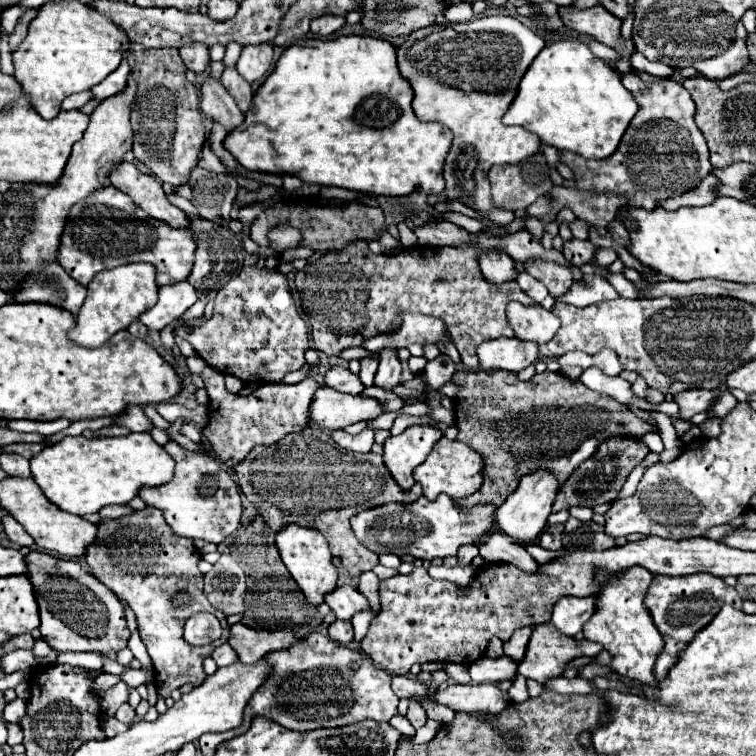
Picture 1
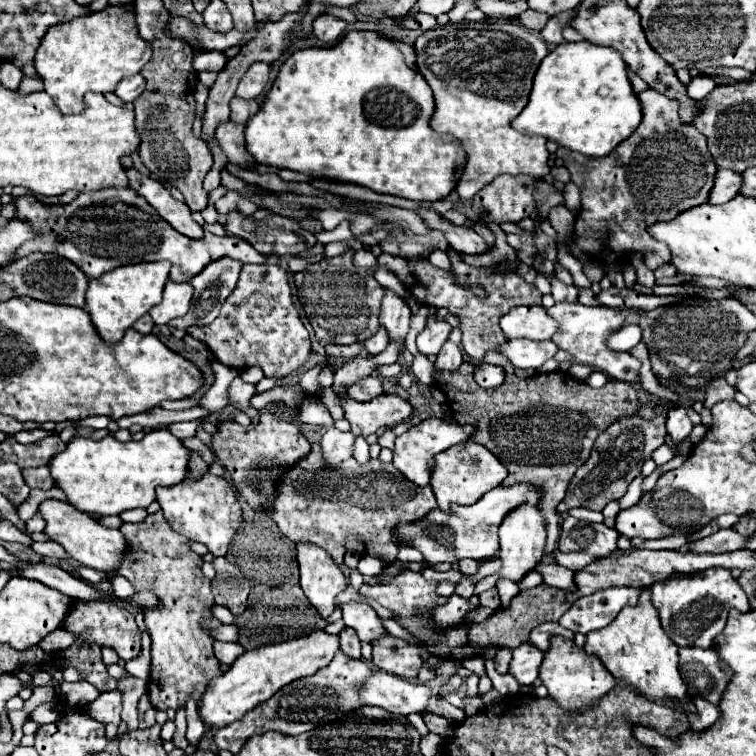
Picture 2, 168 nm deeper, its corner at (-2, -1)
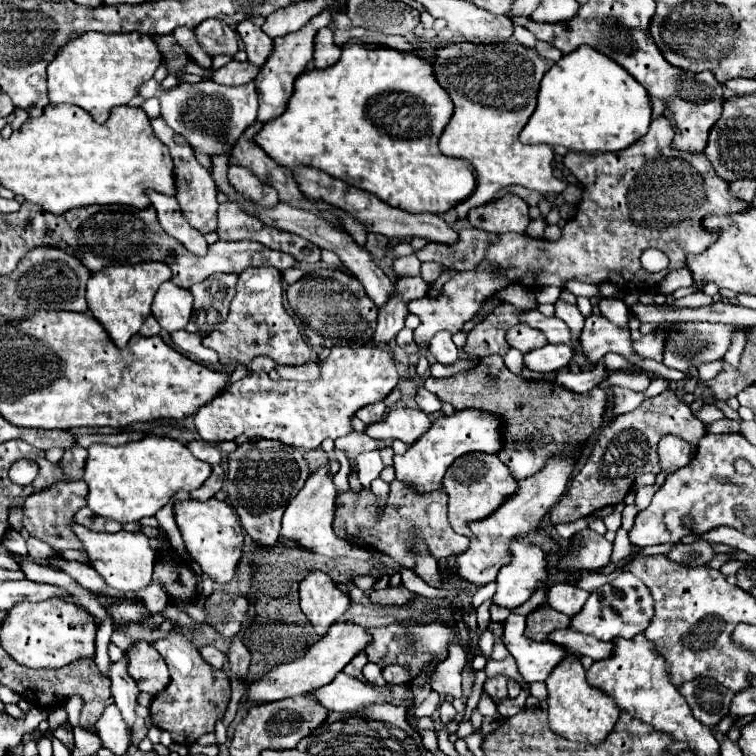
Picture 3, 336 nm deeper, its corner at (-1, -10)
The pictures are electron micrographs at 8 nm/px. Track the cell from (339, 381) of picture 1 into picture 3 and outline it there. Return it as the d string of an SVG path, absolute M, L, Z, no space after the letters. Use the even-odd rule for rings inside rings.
M375 402L375 406L363 406L363 410L359 410L359 414L355 416L365 424L371 424L371 422L379 422L385 416L385 410L387 406L383 402Z

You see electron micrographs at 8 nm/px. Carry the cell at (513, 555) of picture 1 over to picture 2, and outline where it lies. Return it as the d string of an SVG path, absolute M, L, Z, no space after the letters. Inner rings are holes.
M540 563L536 565L536 571L542 573L544 583L550 587L558 587L562 591L574 591L576 583L574 583L574 571L558 565L558 563Z

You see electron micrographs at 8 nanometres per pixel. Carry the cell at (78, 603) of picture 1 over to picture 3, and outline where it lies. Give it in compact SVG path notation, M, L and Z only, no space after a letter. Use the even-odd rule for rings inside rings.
M137 640L127 652L129 660L129 674L141 688L141 692L149 692L155 696L159 690L163 690L169 684L169 672L167 664L159 656L159 652L145 640Z

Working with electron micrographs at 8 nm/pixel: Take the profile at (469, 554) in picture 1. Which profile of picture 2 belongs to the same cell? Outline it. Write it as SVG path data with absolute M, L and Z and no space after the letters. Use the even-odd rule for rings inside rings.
M462 575L461 581L456 585L455 593L465 599L469 599L474 595L475 584L471 582L469 576Z

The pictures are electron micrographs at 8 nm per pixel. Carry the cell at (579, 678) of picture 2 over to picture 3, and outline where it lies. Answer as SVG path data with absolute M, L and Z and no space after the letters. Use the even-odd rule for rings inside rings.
M577 656L563 658L559 666L549 674L545 680L547 684L547 710L549 710L549 726L555 734L569 738L573 742L587 742L587 744L599 744L607 734L613 730L617 718L619 718L619 708L603 690L595 690L595 686L589 686L585 680L585 668L581 666Z

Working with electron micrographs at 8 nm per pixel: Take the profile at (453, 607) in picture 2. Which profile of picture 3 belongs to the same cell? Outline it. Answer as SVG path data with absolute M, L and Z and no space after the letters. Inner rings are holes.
M449 642L449 656L437 664L431 676L431 688L441 694L451 694L453 698L461 696L461 670L465 666L465 650L457 642Z

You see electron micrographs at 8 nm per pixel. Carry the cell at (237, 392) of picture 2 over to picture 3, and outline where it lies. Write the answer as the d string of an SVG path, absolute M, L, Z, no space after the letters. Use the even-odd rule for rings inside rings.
M335 346L331 348L331 354L327 360L321 362L321 378L313 384L307 382L287 382L279 380L273 382L265 372L245 376L237 382L233 382L223 394L207 402L194 415L196 431L205 442L223 442L223 440L235 440L239 436L247 438L271 438L279 440L283 444L295 446L295 448L319 448L319 444L325 438L339 438L349 434L351 428L351 416L377 400L383 400L399 382L399 372L393 362L393 356L387 350L375 348L375 346L361 346L359 350L347 348L347 346Z

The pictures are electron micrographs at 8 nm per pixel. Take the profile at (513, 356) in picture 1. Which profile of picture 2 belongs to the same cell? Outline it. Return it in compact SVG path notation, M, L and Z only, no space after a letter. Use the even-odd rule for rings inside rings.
M512 339L500 345L500 353L504 353L514 367L522 369L538 369L550 357L554 357L558 345L552 341L530 341L530 339Z

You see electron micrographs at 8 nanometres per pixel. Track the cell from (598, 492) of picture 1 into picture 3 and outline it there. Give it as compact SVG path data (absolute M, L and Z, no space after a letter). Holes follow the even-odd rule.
M665 390L655 398L647 398L633 412L621 414L613 422L609 422L599 432L599 438L591 450L591 456L587 458L579 474L571 480L569 490L551 508L551 514L549 514L551 522L553 524L575 522L605 506L621 504L629 494L629 490L633 488L633 482L637 476L645 472L653 472L653 474L661 472L657 442L667 434L677 434L691 446L697 446L699 440L705 436L703 422L699 422L691 414L691 408L681 398L677 398L673 390Z

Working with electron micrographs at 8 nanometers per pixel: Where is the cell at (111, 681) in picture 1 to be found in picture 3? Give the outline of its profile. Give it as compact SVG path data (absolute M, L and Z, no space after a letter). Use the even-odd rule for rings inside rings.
M61 706L61 708L51 708L47 720L49 720L48 730L52 733L53 728L57 728L59 724L63 724L63 722L67 720L67 712L65 712L65 708L63 708L63 706Z

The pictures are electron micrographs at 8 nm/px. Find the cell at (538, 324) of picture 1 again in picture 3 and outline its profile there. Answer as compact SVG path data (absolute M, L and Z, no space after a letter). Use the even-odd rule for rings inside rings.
M517 324L511 330L507 330L507 342L511 348L521 350L523 354L535 348L541 348L547 344L547 336L541 330L535 330L527 324Z

